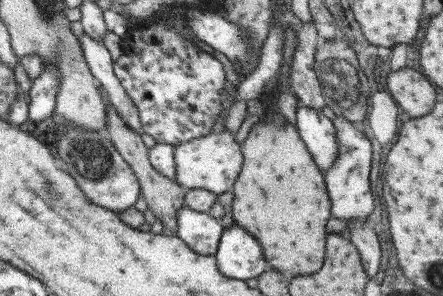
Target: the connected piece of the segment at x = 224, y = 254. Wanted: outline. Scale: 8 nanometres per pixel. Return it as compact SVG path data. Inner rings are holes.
M234 223L223 232L217 260L219 269L228 277L238 280L258 279L268 269L262 244L248 234L242 226Z

